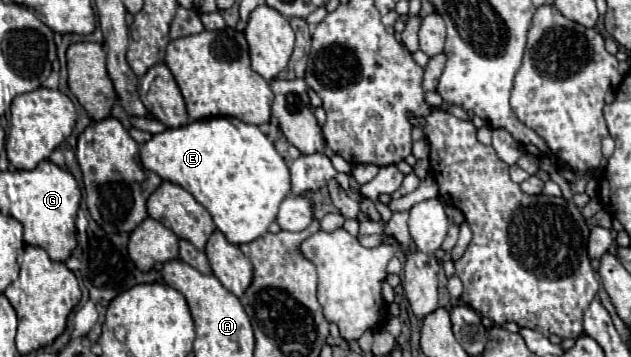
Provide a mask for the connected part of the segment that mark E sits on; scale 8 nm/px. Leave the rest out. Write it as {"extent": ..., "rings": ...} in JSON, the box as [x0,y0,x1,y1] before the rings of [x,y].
{"extent":[141,118,291,244],"rings":[[[207,118],[169,128],[141,146],[141,162],[163,180],[179,184],[209,210],[215,226],[231,244],[245,244],[267,234],[277,208],[291,192],[289,168],[273,142],[255,124],[237,118]]]}

